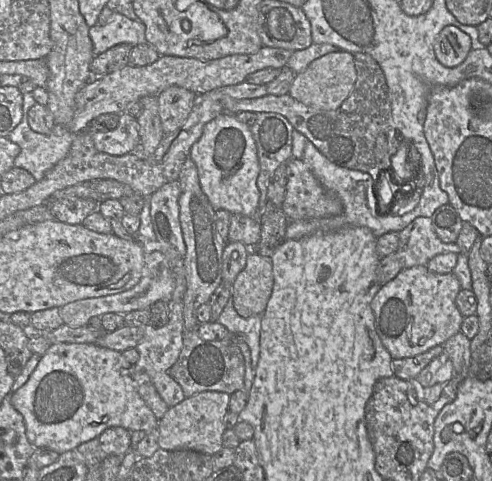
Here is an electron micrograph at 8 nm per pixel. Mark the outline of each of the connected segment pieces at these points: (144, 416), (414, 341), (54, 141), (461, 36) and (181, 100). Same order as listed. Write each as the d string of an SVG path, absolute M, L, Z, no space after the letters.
M56 343L51 344L44 355L40 357L39 363L31 373L27 382L20 387L15 393L12 393L11 403L13 407L23 416L26 435L29 442L34 448L49 448L63 454L70 450L75 450L80 444L87 442L91 439L98 438L100 434L111 427L123 427L128 431L139 431L142 430L145 434L157 433L157 427L159 420L155 417L152 410L146 405L144 400L139 395L135 382L130 375L131 365L123 356L121 352L104 348L96 343Z
M425 265L403 268L394 279L382 285L371 308L377 334L391 357L400 359L422 354L443 345L458 333L464 318L455 303L460 290L459 280L453 272L438 274Z
M32 93L23 94L22 119L7 138L20 147L20 153L14 160L14 166L27 170L34 179L38 181L41 180L60 160L68 155L76 134L70 132L67 127L57 123L55 123L55 126L49 135L33 131L28 123L28 111L35 103Z
M445 26L434 42L437 60L446 67L460 65L472 50L470 36L456 26Z
M171 86L158 96L159 114L164 135L179 129L192 111L196 94L188 89Z

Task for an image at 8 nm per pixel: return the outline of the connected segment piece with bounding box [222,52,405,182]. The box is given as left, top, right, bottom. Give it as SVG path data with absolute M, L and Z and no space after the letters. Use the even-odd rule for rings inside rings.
M358 52L353 54L353 56L356 69L355 84L349 96L335 110L323 110L307 106L287 93L284 95L267 94L265 96L252 99L234 99L231 97L224 97L222 102L224 111L233 115L241 111L278 113L284 116L296 131L300 132L310 140L330 161L345 168L369 173L374 182L379 181L377 177L380 173L380 169L375 159L375 141L377 136L381 133L386 135L391 158L396 153L399 146L402 146L402 142L405 141L400 138L392 120L389 89L381 67L369 54Z

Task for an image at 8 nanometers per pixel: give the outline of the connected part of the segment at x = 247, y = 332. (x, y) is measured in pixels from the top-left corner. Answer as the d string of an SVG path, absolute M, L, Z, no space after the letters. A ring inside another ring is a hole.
M231 295L217 322L248 345L251 355L251 367L255 370L260 355L261 316L241 317L234 308Z

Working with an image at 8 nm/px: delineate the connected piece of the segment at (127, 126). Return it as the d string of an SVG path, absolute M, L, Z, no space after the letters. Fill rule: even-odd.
M122 113L118 126L111 131L91 134L95 148L103 153L122 156L139 149L139 124L135 117Z

